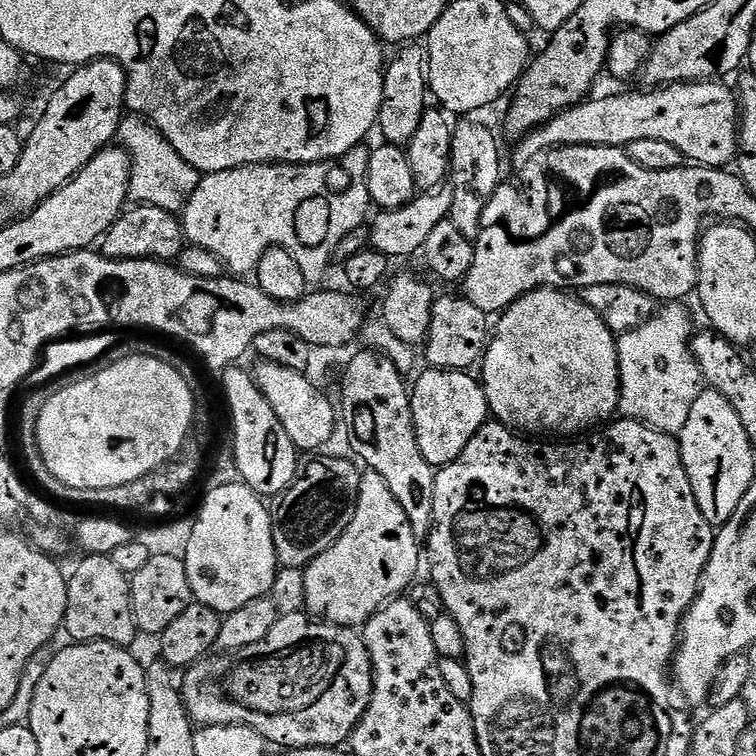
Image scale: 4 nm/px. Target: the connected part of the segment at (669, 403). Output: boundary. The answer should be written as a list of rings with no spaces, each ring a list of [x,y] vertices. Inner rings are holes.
[[[672,302],[667,306],[661,307],[656,315],[650,318],[650,322],[646,322],[642,326],[638,326],[638,330],[630,330],[627,334],[621,335],[616,342],[618,350],[618,366],[620,367],[620,407],[619,415],[626,420],[639,420],[641,424],[648,424],[654,430],[659,432],[667,432],[669,434],[678,434],[686,426],[686,418],[690,418],[690,406],[694,406],[694,402],[698,398],[698,394],[702,391],[702,379],[700,368],[696,364],[695,358],[692,356],[690,343],[692,343],[694,335],[694,327],[692,328],[692,320],[688,317],[688,312],[679,303]]]

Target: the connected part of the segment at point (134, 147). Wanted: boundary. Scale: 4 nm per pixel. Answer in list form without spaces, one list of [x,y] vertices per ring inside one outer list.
[[[125,115],[120,122],[120,129],[116,131],[116,140],[129,156],[132,167],[129,174],[129,197],[137,205],[149,204],[167,212],[179,213],[200,184],[201,172],[190,166],[190,162],[186,162],[186,158],[182,158],[182,154],[178,154],[178,150],[174,150],[174,146],[170,146],[163,134],[143,116]]]

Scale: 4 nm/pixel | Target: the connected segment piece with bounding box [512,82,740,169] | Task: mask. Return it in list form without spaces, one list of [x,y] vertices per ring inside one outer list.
[[[697,82],[694,84],[670,84],[667,86],[657,87],[655,90],[644,90],[648,92],[624,92],[621,96],[604,96],[601,100],[595,100],[595,98],[589,98],[582,104],[576,104],[572,108],[566,108],[563,112],[560,112],[553,118],[553,120],[546,121],[540,128],[535,128],[533,132],[529,132],[527,136],[523,137],[519,141],[520,144],[516,148],[516,153],[513,154],[512,160],[516,163],[516,166],[525,166],[531,163],[533,158],[543,152],[548,152],[552,148],[569,148],[570,146],[610,146],[611,148],[624,148],[630,142],[638,142],[638,138],[659,138],[661,142],[670,142],[670,146],[678,146],[678,150],[682,150],[685,161],[691,162],[696,166],[703,166],[706,168],[722,168],[727,169],[728,164],[737,159],[738,149],[740,146],[740,105],[738,103],[738,96],[735,91],[732,92],[727,88],[727,83],[724,82]]]

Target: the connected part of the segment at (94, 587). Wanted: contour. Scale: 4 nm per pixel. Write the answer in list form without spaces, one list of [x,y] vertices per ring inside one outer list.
[[[85,555],[84,561],[67,577],[68,601],[62,628],[69,641],[91,642],[104,640],[107,644],[132,646],[138,637],[136,619],[132,609],[132,581],[118,566],[111,555]]]

